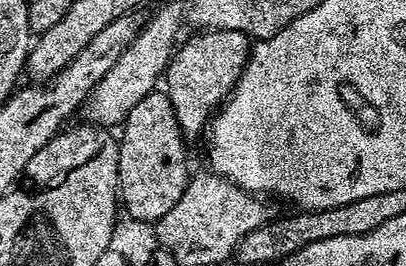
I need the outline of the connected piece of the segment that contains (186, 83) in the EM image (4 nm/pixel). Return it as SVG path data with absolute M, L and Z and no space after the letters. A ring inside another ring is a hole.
M214 27L199 31L187 42L180 44L175 49L171 61L165 72L165 92L169 103L173 103L173 115L177 115L177 123L181 127L184 138L192 139L206 130L210 120L215 116L220 105L227 99L228 93L237 83L241 71L247 62L247 56L251 54L252 38L245 36L241 31L229 31L228 29L216 29Z

